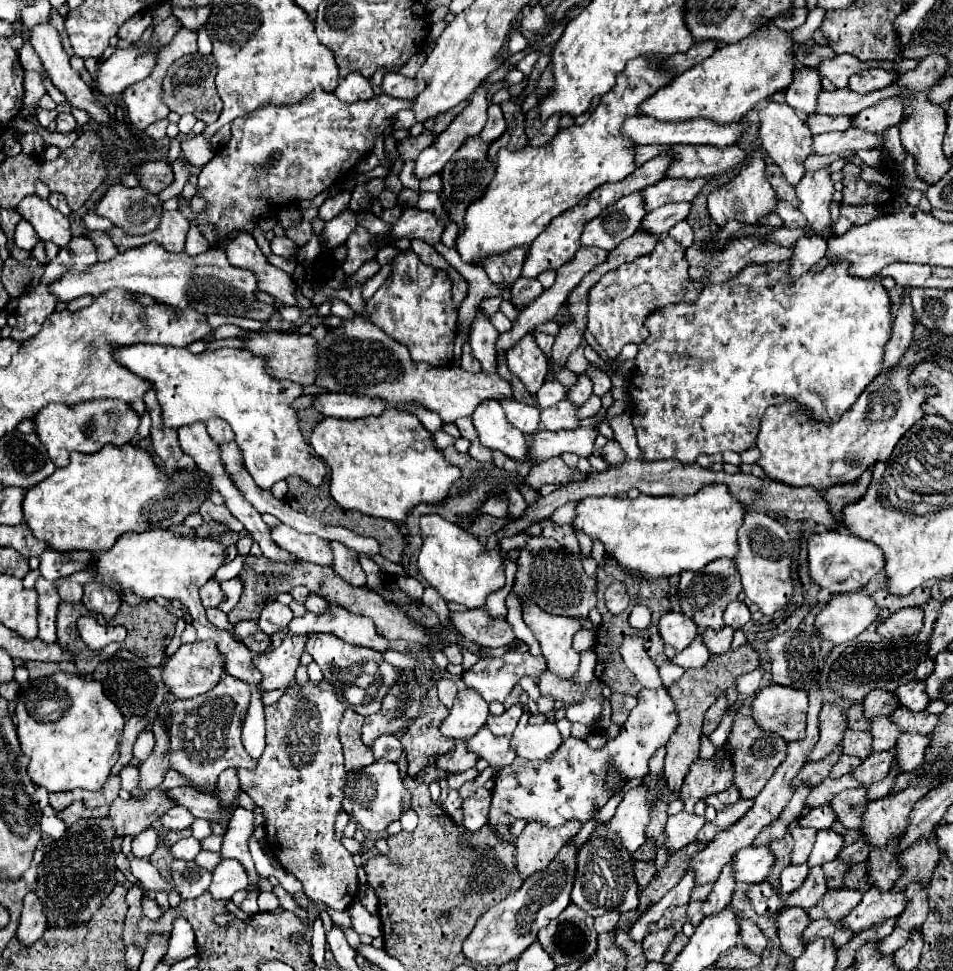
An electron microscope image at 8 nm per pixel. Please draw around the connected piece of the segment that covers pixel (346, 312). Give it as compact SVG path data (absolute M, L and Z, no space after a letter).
M331 299L331 314L341 319L352 319L355 312L347 305L347 303L339 299Z

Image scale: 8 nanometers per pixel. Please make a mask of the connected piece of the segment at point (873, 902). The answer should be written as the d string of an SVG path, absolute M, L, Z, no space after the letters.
M875 887L871 891L867 891L861 899L861 903L845 917L841 919L841 925L847 927L853 935L879 925L891 917L901 915L901 911L905 909L905 895L903 893L885 893L881 895Z

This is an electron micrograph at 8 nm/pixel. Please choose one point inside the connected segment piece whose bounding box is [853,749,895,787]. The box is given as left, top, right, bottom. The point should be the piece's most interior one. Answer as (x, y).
(874, 768)

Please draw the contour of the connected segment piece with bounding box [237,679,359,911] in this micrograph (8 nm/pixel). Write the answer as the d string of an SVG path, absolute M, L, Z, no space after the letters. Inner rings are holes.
M325 679L317 685L307 681L305 685L289 687L277 703L265 707L267 747L259 759L259 765L253 771L237 769L241 789L251 795L259 807L263 807L265 839L273 857L303 883L305 895L309 895L309 899L323 901L337 911L349 909L359 891L359 877L353 865L353 855L339 841L335 841L335 817L343 811L341 787L345 783L343 747L339 741L339 723L343 713L345 703L337 699L335 687ZM313 851L317 851L321 865L315 865L311 859Z

